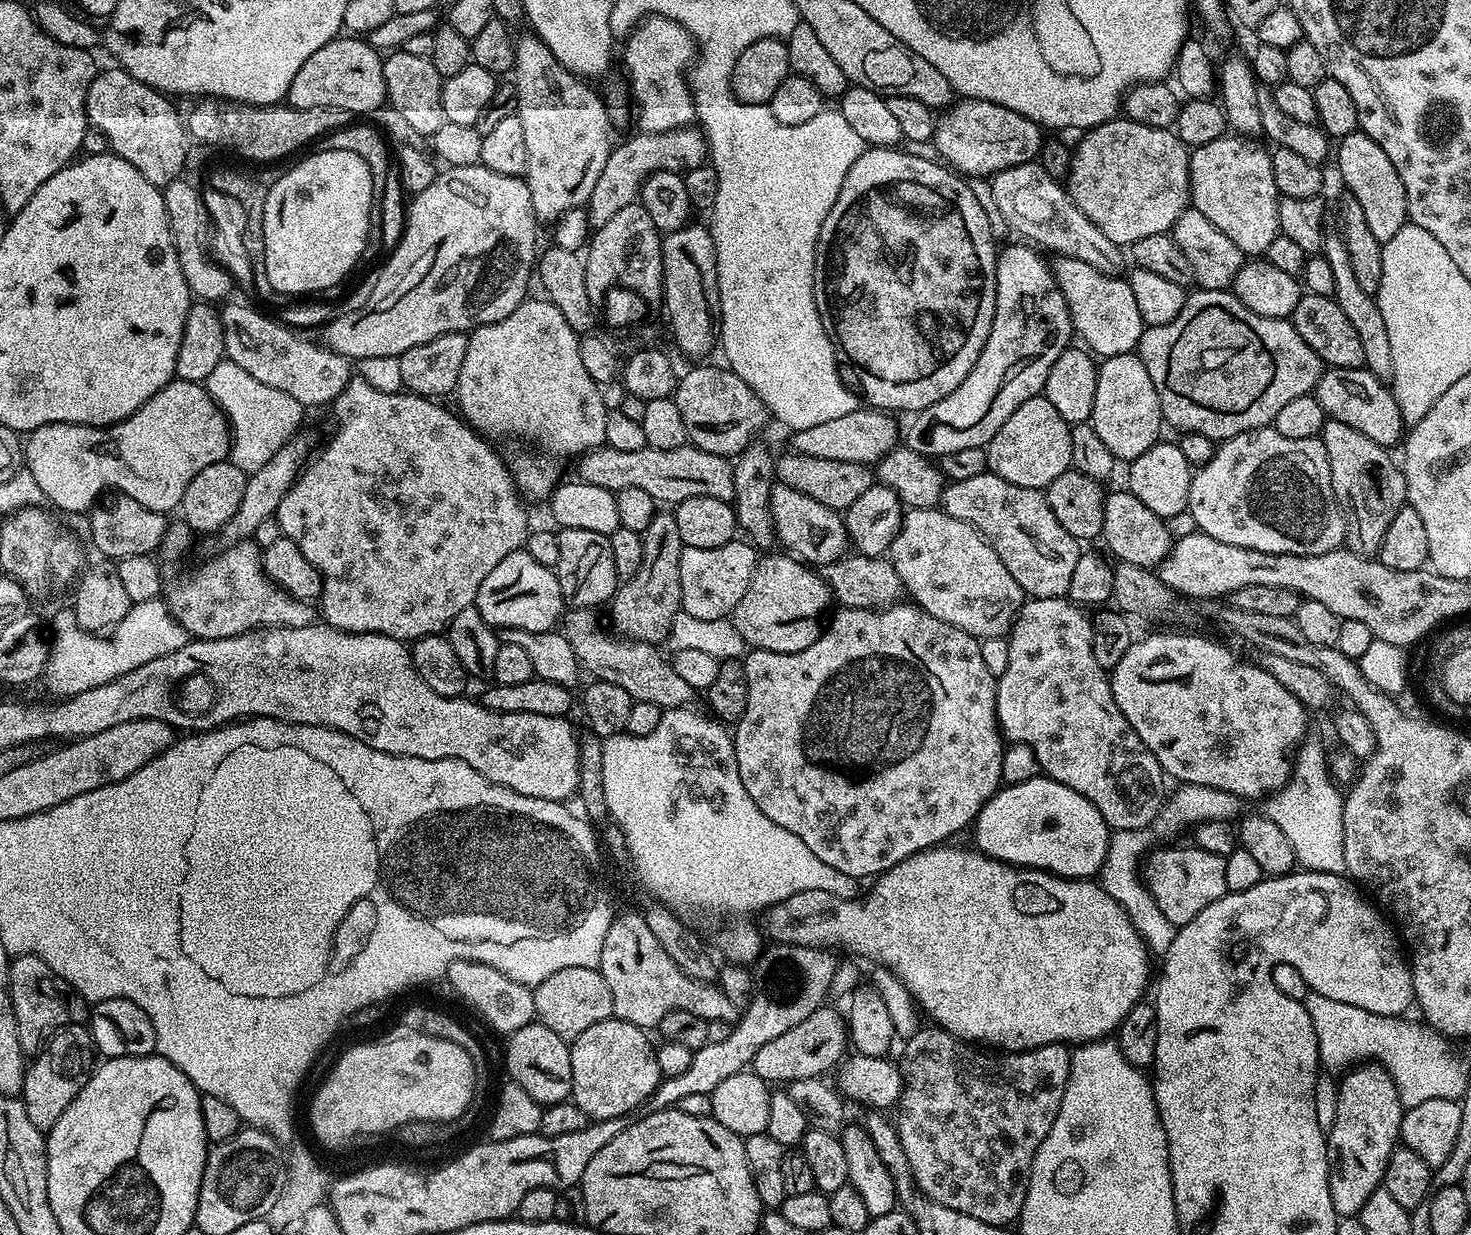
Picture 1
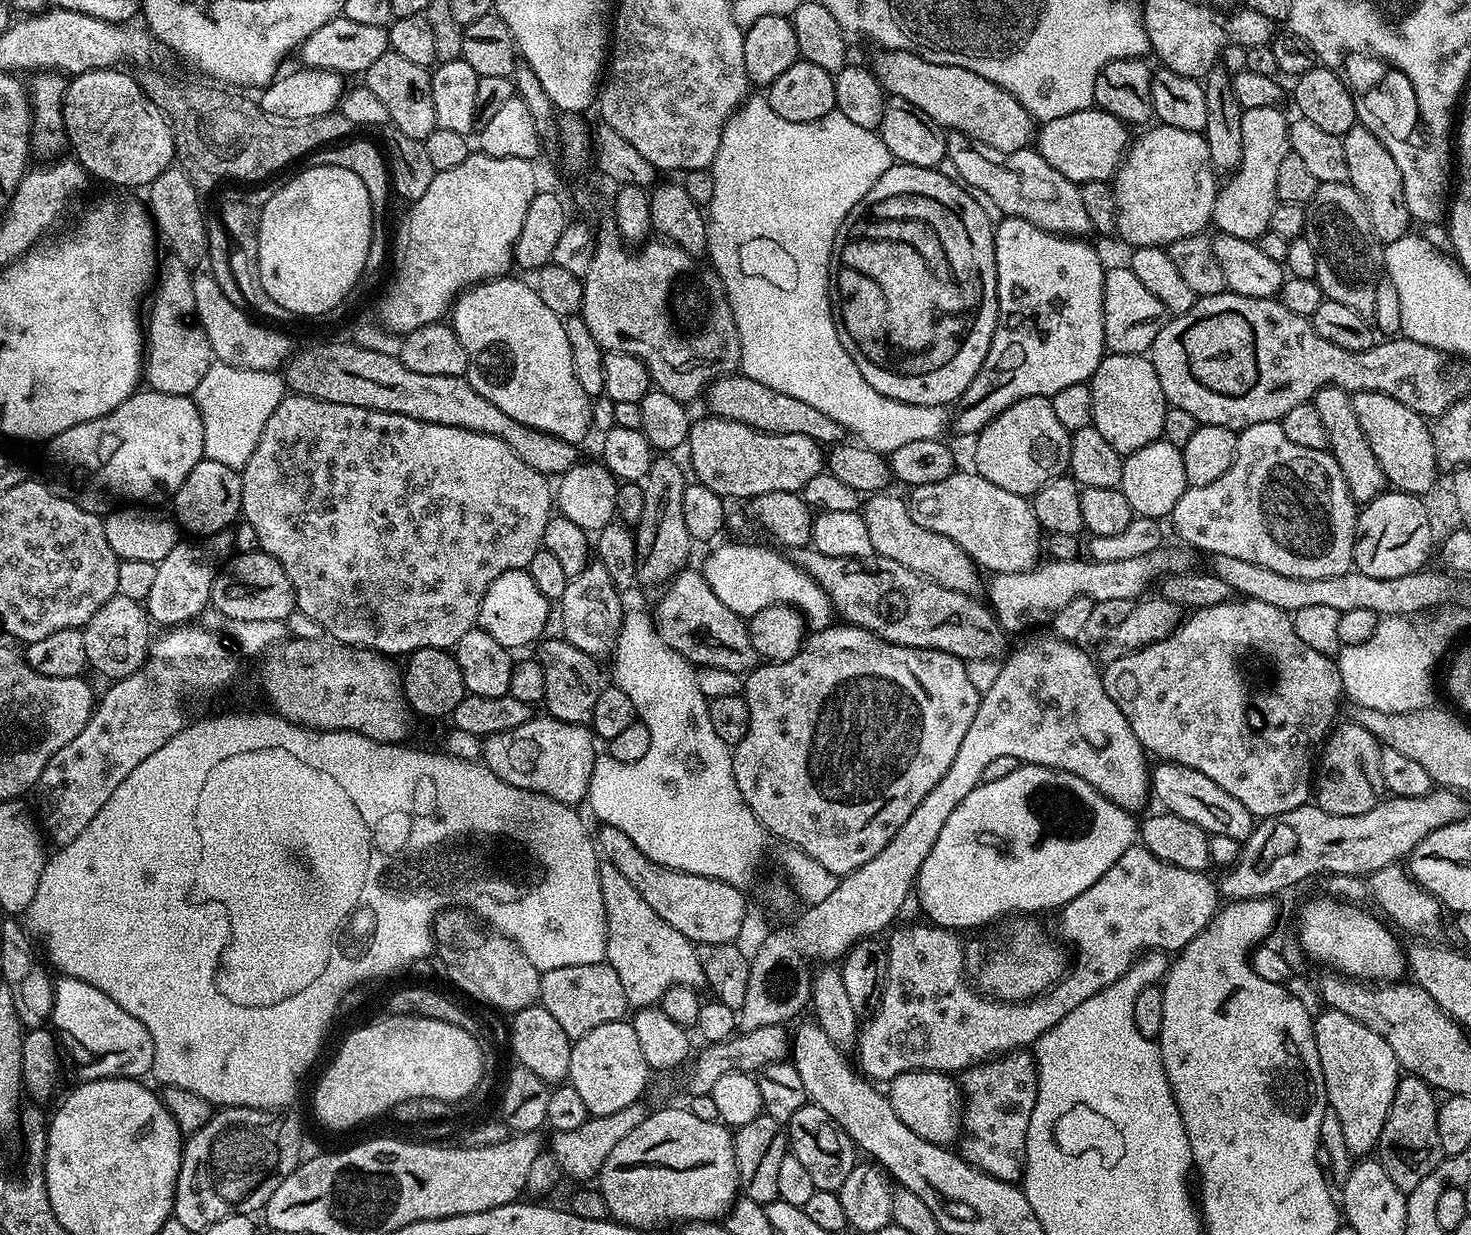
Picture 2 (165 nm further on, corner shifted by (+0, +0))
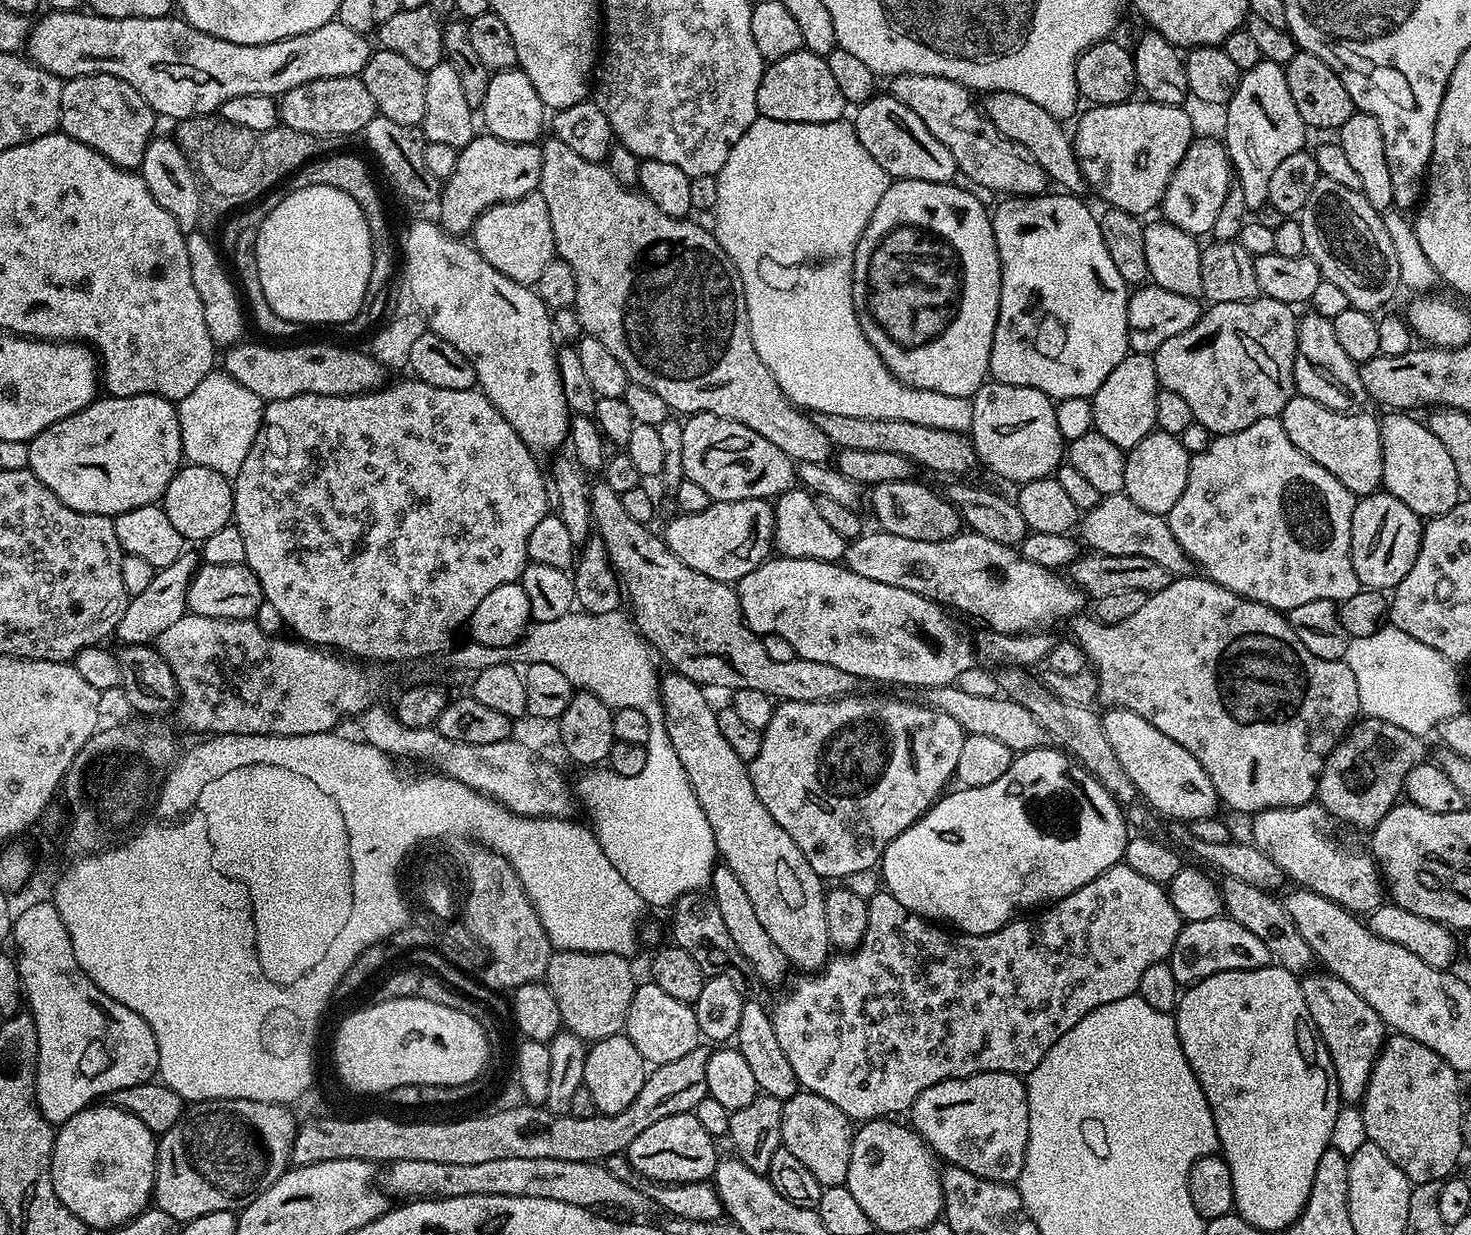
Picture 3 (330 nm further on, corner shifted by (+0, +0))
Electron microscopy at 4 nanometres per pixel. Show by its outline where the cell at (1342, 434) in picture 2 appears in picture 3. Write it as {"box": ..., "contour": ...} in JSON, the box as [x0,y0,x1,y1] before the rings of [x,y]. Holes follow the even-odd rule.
{"box":[1294,310,1370,412],"contour":[[[1308,310],[1305,316],[1299,317],[1296,325],[1296,357],[1294,358],[1294,382],[1296,383],[1296,392],[1306,398],[1314,398],[1314,402],[1322,402],[1335,412],[1358,412],[1365,407],[1364,403],[1369,403],[1370,397],[1368,391],[1362,386],[1360,370],[1356,363],[1342,350],[1338,343],[1338,338],[1334,334],[1332,321],[1324,316],[1318,315],[1314,310]]]}

